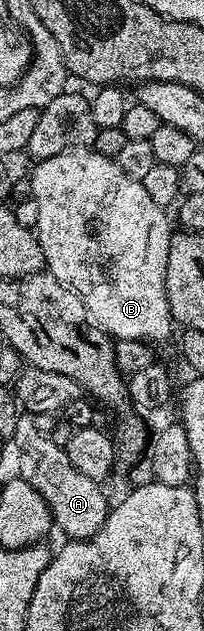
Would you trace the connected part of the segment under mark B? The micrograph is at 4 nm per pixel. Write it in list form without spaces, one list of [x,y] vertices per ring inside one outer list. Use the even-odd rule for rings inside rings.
[[[93,147],[66,149],[34,167],[29,173],[30,196],[38,204],[34,230],[43,248],[46,272],[82,297],[91,321],[112,338],[148,343],[167,338],[173,328],[165,291],[165,271],[173,236],[173,225],[171,229],[167,222],[168,210],[153,203],[140,178],[129,176],[116,158],[99,154]]]

